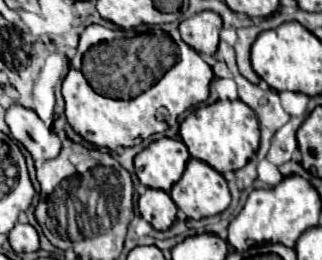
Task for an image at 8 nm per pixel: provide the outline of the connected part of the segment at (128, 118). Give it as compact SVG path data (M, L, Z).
M90 24L80 36L78 52L70 60L68 74L62 82L62 96L66 100L66 118L68 118L68 124L72 126L72 130L76 134L80 134L86 142L90 142L94 146L110 148L110 150L114 150L116 146L134 146L134 144L140 144L142 140L146 140L152 134L164 132L168 128L168 122L158 122L156 120L156 110L160 106L166 106L172 120L176 120L190 106L206 102L208 88L210 88L212 78L214 78L214 72L212 72L210 64L196 50L182 44L180 54L178 54L178 62L150 90L146 90L138 98L130 98L130 100L102 98L100 94L96 94L90 88L90 84L86 82L86 78L80 72L82 54L90 46L94 46L94 42L104 42L104 40L116 38L116 34L118 34L118 30L110 30L110 28L104 28L100 24Z

